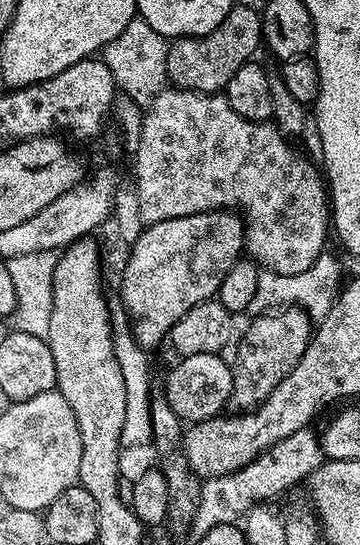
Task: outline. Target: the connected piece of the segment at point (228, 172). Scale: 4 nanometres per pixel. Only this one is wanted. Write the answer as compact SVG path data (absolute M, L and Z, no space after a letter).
M169 86L153 97L151 103L147 104L142 121L142 133L138 141L138 149L134 152L136 159L136 182L134 188L138 197L139 212L144 225L151 223L170 221L171 218L182 218L192 214L206 214L208 211L222 211L235 209L243 218L244 242L249 256L261 268L269 271L277 271L280 274L300 273L308 269L318 257L326 251L324 242L330 237L330 196L326 186L325 176L321 168L316 167L300 151L291 147L289 140L277 129L275 123L265 121L255 123L246 117L238 117L234 109L230 109L227 98L223 94L213 93L203 95L200 91L181 91L178 87Z

